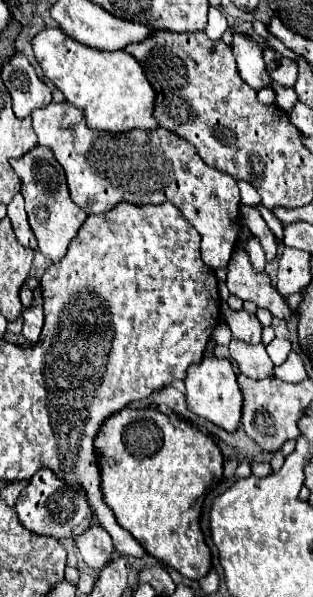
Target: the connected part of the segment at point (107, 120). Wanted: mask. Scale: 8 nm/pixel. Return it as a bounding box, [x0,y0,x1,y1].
[32,29,156,133]

